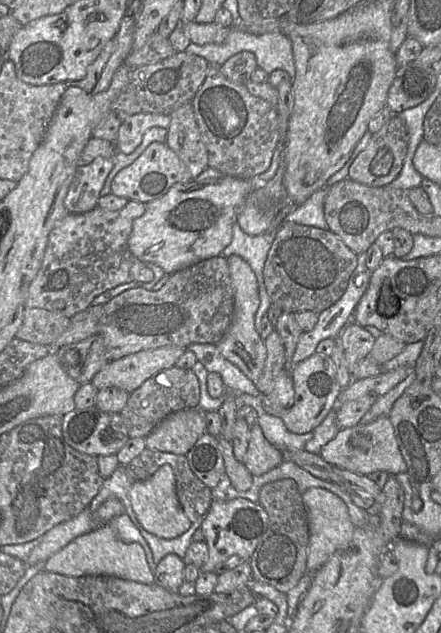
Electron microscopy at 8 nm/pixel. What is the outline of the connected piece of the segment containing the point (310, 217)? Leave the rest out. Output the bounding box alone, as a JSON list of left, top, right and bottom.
[284,187,330,229]

